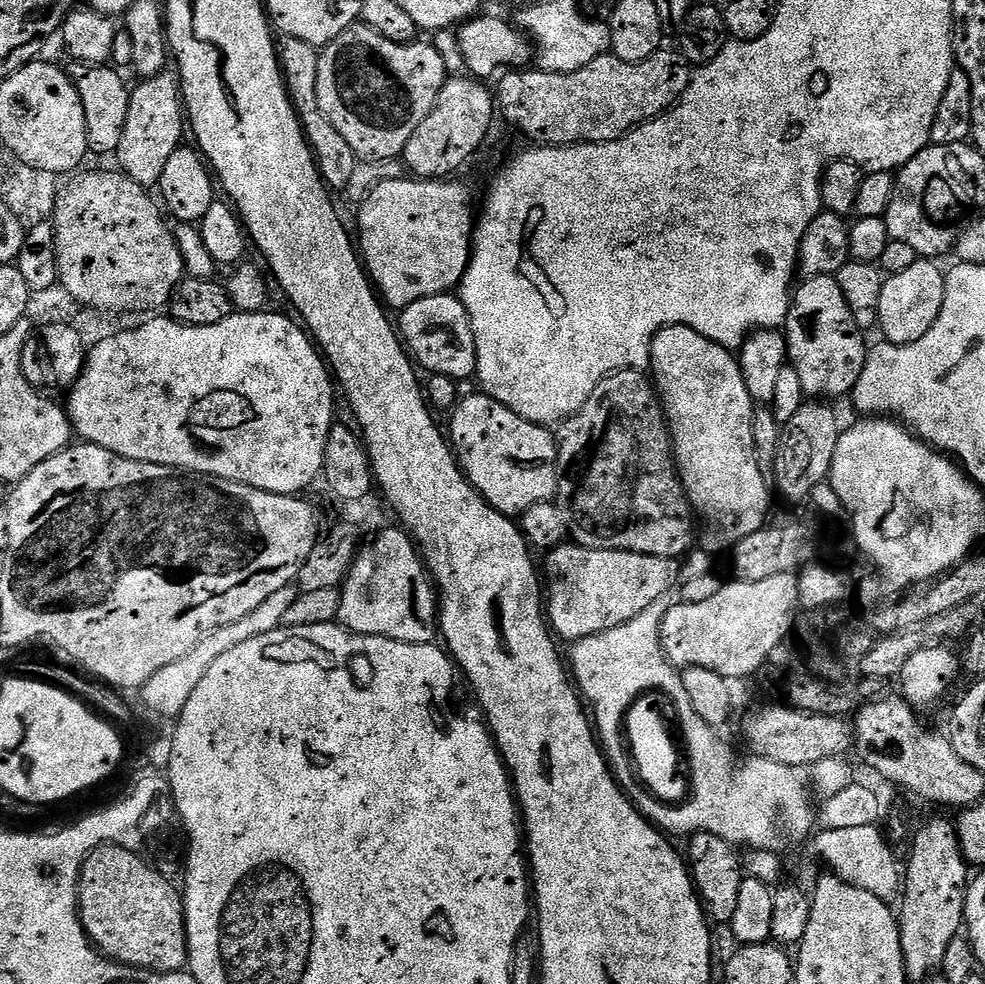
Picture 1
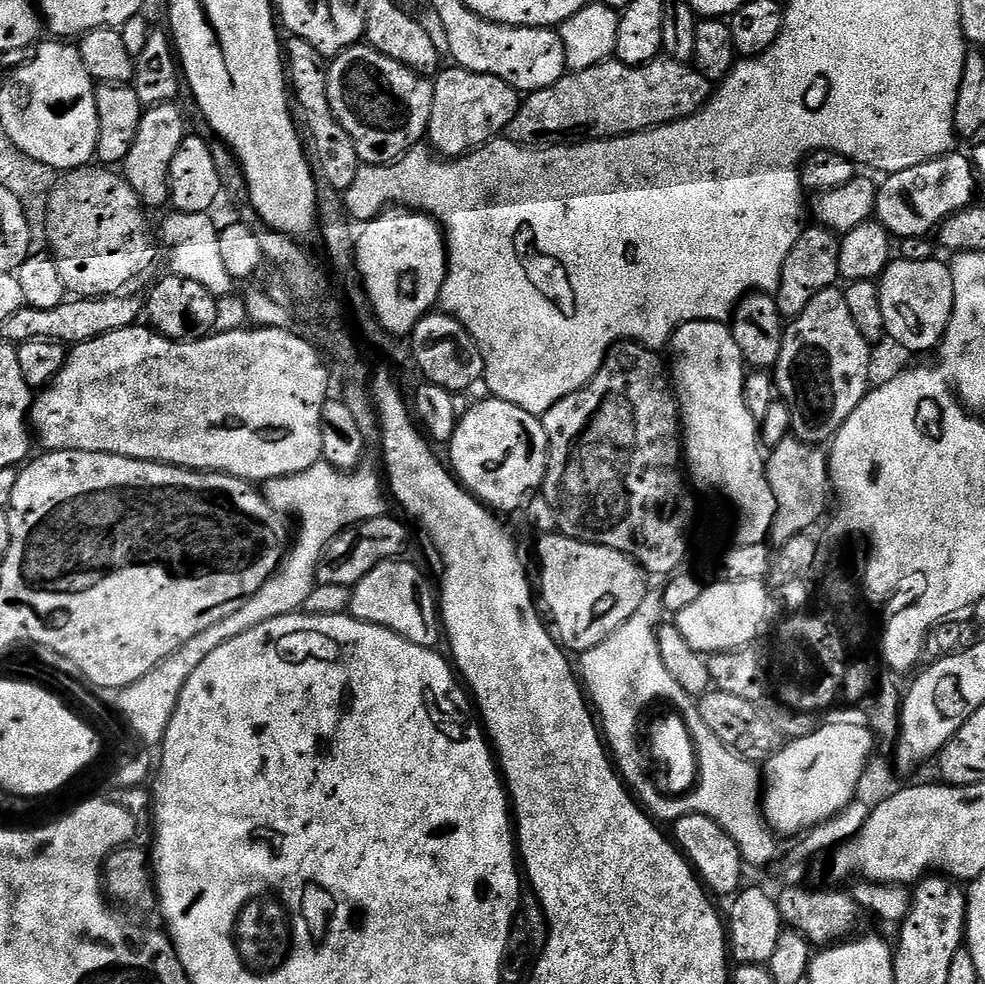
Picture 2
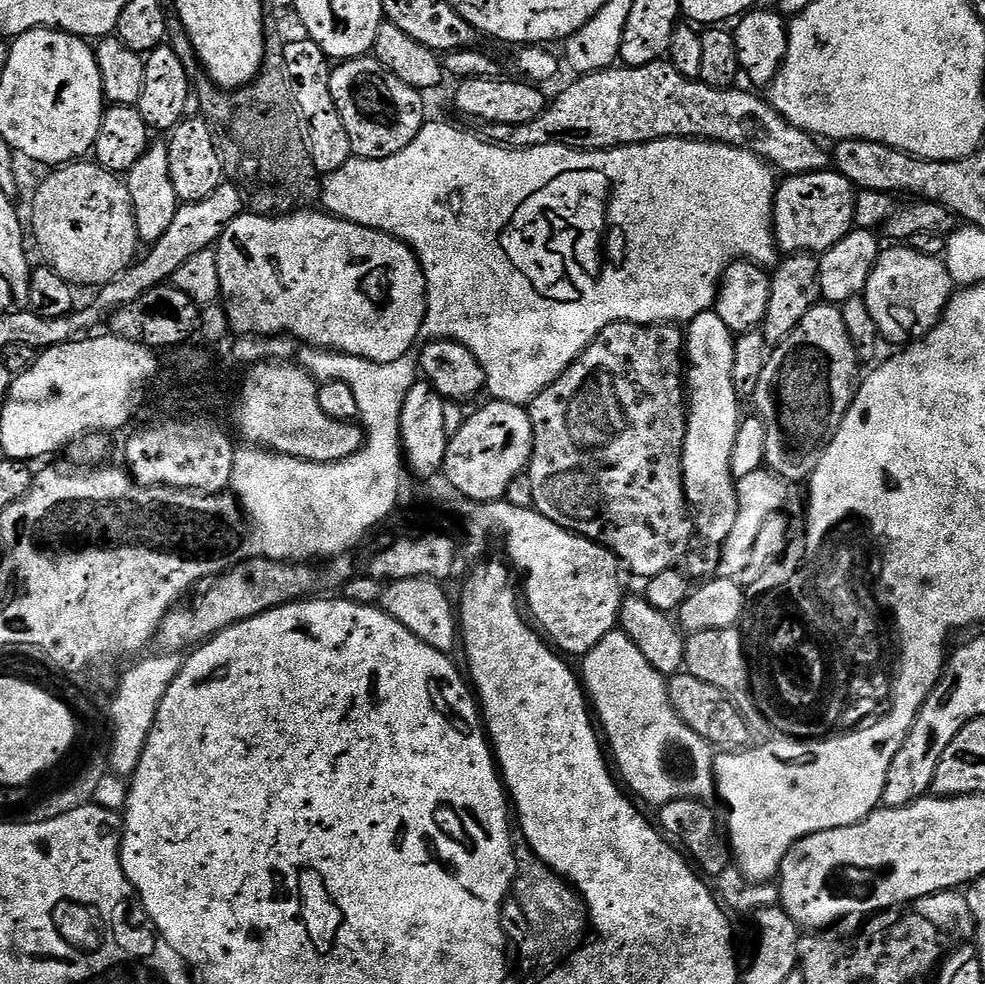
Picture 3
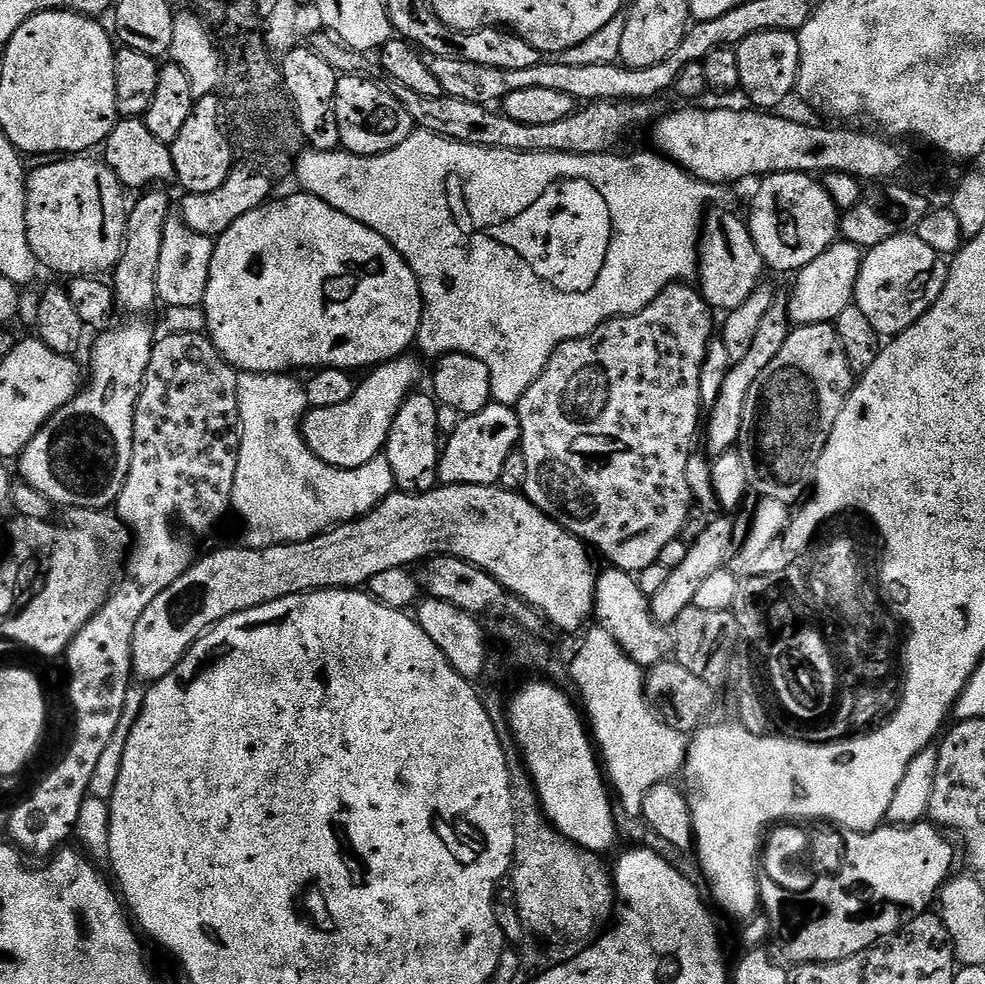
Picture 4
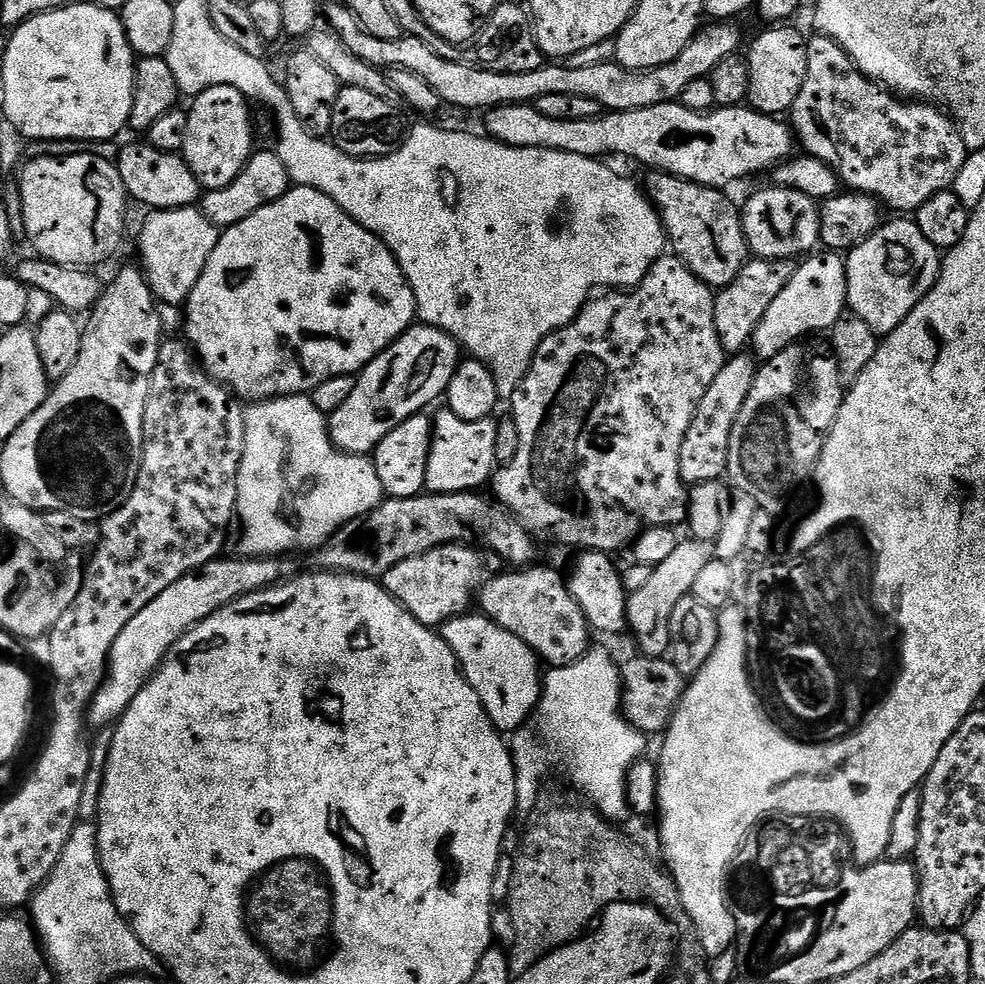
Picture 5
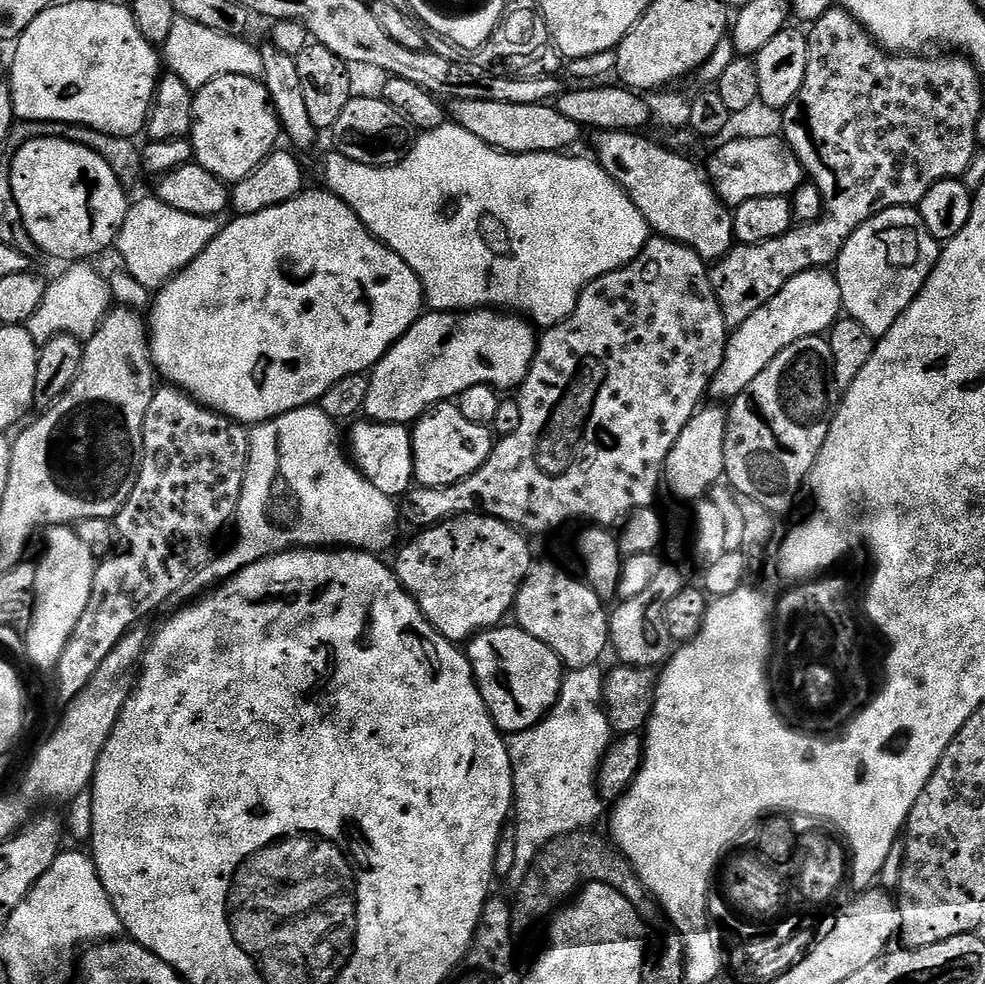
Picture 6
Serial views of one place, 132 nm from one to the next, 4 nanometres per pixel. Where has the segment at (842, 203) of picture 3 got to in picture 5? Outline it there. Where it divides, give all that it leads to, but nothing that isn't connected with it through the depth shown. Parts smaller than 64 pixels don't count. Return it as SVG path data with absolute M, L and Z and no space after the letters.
M769 186L742 204L744 237L748 251L762 260L791 260L807 257L820 244L820 211L817 201L789 188Z

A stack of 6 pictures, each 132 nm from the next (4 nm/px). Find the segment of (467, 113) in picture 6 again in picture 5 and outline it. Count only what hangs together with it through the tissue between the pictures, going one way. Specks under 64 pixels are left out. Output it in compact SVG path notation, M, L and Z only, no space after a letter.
M679 102L646 106L642 110L608 112L589 120L559 120L546 118L532 104L503 104L487 113L487 135L511 148L542 148L545 152L569 152L579 156L608 158L625 156L645 164L645 169L665 172L707 188L727 189L727 184L756 176L759 172L771 173L777 164L783 164L793 155L794 133L783 119L757 112L751 106L739 108L716 108L711 112L686 110Z

